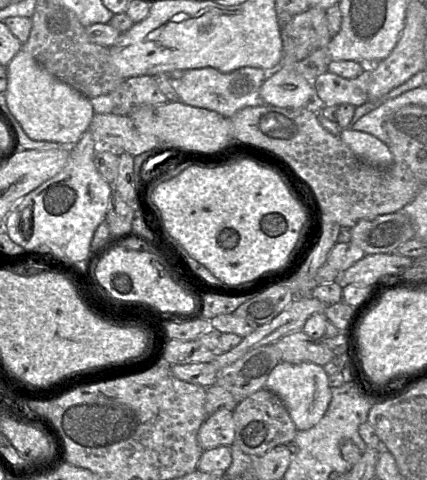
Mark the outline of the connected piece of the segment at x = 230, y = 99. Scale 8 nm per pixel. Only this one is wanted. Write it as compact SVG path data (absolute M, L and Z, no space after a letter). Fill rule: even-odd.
M211 67L183 71L180 79L171 79L171 86L177 92L179 101L184 104L214 111L226 118L231 118L246 107L268 105L260 95L260 88L266 79L264 69L243 67L227 74Z

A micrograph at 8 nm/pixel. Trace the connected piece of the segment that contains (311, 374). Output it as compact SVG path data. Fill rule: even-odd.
M280 361L270 372L265 389L281 399L297 431L305 431L315 426L325 415L332 398L328 375L323 366L311 362Z

